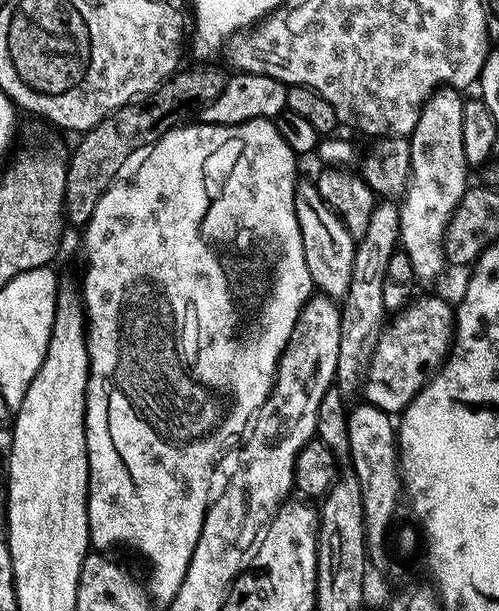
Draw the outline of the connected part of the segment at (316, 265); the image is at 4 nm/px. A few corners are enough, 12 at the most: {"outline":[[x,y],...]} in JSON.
{"outline":[[311,179],[294,204],[315,291],[343,298],[357,241]]}

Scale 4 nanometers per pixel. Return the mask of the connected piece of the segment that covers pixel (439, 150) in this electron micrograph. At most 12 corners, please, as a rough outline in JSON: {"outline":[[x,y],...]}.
{"outline":[[457,89],[410,141],[400,244],[416,280],[446,269],[444,229],[470,187]]}

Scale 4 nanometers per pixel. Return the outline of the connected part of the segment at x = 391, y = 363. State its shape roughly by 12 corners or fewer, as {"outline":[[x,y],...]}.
{"outline":[[420,294],[381,327],[362,396],[399,414],[448,359],[456,313]]}

